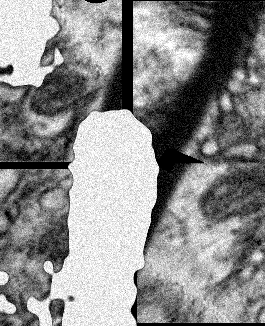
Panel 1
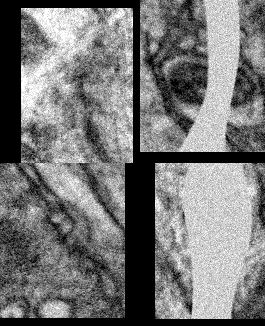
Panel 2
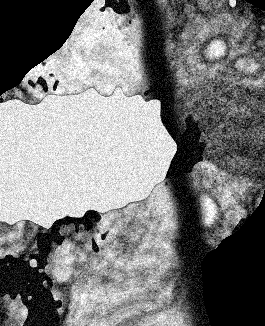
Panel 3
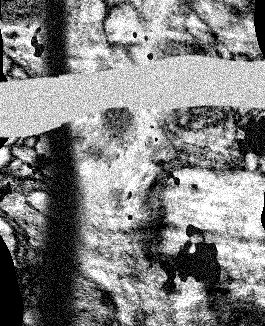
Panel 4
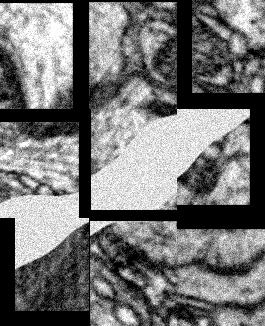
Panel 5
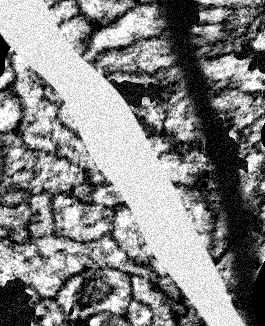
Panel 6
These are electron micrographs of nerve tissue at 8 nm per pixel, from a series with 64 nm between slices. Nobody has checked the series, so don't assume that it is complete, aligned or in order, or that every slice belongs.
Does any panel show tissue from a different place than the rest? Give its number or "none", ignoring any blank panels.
6

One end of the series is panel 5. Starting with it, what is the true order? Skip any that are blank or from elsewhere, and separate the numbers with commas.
5, 4, 3, 2, 1

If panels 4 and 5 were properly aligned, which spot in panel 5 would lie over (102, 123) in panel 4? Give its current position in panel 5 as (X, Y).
(198, 189)

